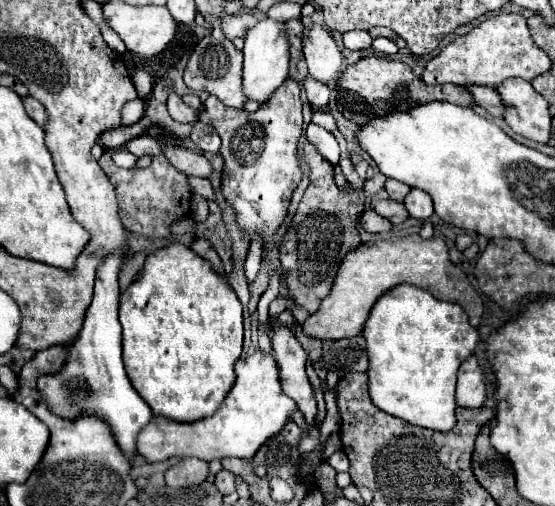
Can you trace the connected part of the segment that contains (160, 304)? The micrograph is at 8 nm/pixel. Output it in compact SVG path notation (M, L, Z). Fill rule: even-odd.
M182 242L148 254L136 280L120 294L120 324L126 374L152 414L176 422L194 422L220 408L236 380L234 362L242 352L242 304L226 276L220 276L208 260Z

